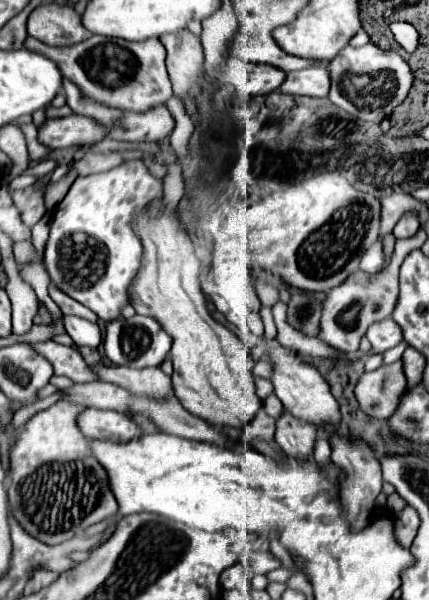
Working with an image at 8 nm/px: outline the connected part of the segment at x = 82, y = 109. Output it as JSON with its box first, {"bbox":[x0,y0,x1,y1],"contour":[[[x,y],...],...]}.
{"bbox":[64,77,174,141],"contour":[[[64,77],[64,93],[68,99],[68,107],[84,117],[94,119],[96,123],[100,123],[102,127],[108,129],[106,137],[116,139],[116,141],[160,141],[166,135],[172,133],[174,129],[174,119],[168,111],[168,107],[152,107],[150,111],[144,113],[134,113],[134,111],[114,111],[114,107],[102,107],[102,103],[94,103],[94,99],[86,99],[86,95],[82,95],[82,91],[78,91],[76,83],[70,83]]]}

